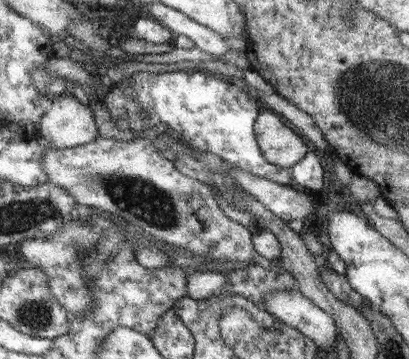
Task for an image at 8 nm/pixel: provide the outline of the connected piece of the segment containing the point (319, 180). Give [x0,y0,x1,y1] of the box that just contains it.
[291,150,325,195]

